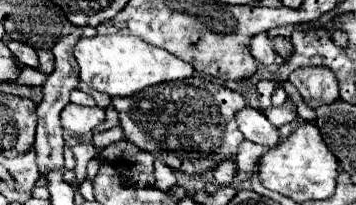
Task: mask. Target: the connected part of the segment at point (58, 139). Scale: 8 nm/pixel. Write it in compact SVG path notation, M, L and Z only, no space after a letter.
M79 32L69 34L61 38L53 46L55 54L55 70L49 74L49 80L43 84L43 100L37 106L37 136L35 136L35 152L37 152L37 166L39 174L43 176L45 168L57 168L57 164L63 164L63 128L61 128L61 110L69 104L69 92L79 84L79 72L77 72L77 60L73 56L73 48L79 40Z

